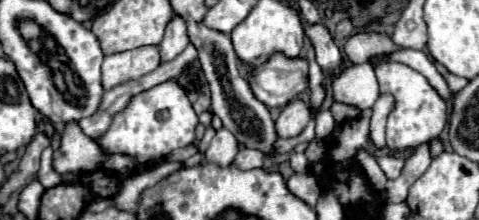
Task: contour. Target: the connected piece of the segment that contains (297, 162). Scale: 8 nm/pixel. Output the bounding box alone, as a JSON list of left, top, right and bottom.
[289,152,309,172]

